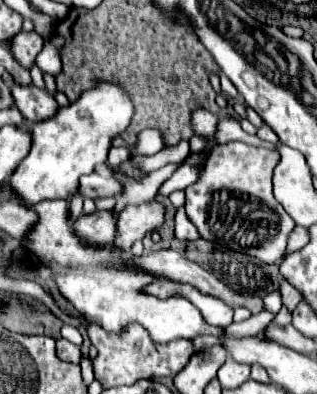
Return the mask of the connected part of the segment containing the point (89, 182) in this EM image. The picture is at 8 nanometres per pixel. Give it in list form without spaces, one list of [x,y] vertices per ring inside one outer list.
[[[89,174],[81,178],[81,196],[97,200],[97,198],[117,198],[121,196],[121,184],[111,178],[111,174]]]

